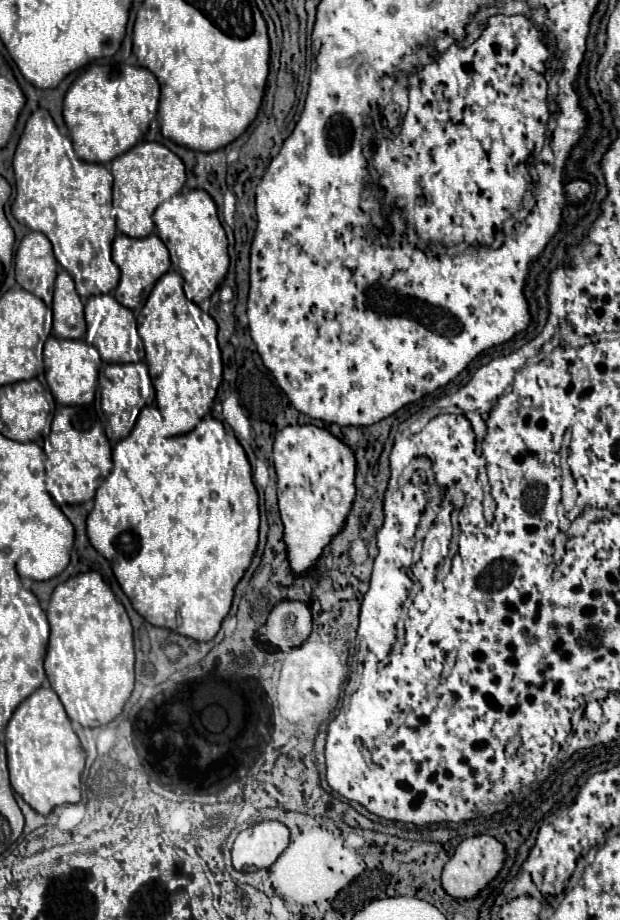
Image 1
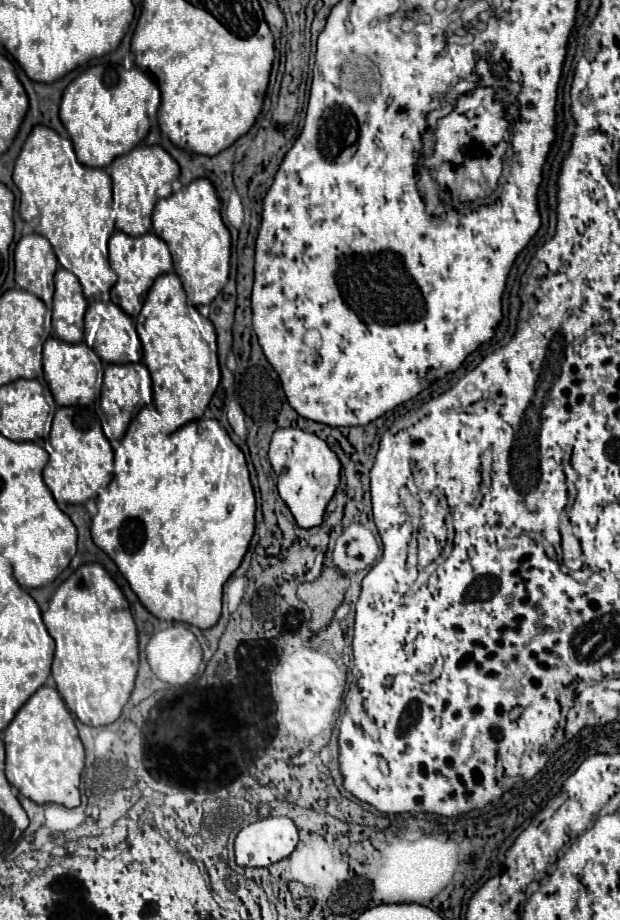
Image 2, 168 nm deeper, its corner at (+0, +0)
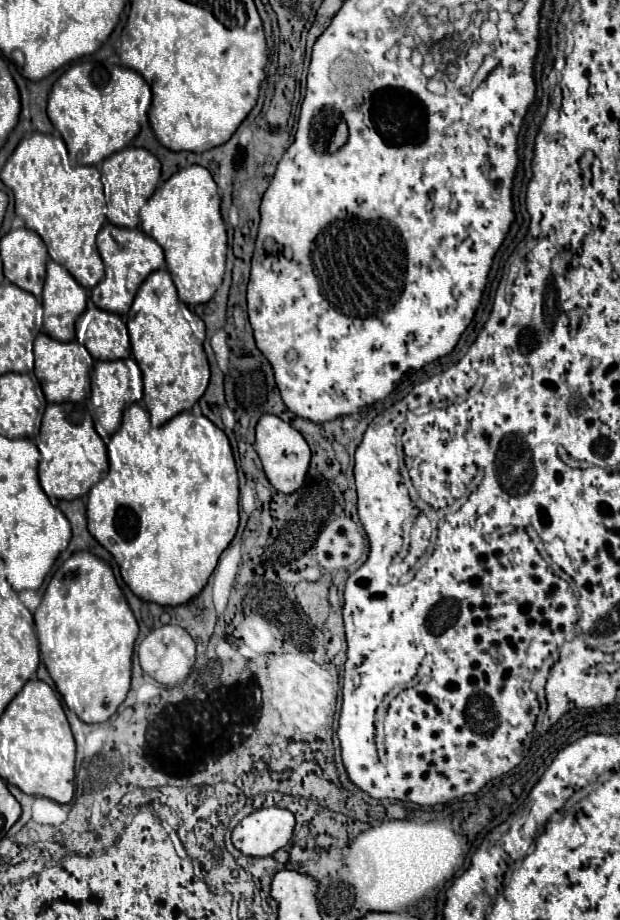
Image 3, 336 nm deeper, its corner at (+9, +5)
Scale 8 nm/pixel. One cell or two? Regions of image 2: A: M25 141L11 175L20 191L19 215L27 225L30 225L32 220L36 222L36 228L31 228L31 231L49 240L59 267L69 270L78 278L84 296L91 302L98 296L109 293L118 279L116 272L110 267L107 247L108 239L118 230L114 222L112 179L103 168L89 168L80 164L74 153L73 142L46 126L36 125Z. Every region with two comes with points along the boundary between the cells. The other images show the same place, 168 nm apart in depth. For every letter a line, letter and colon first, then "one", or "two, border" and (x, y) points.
A: one

